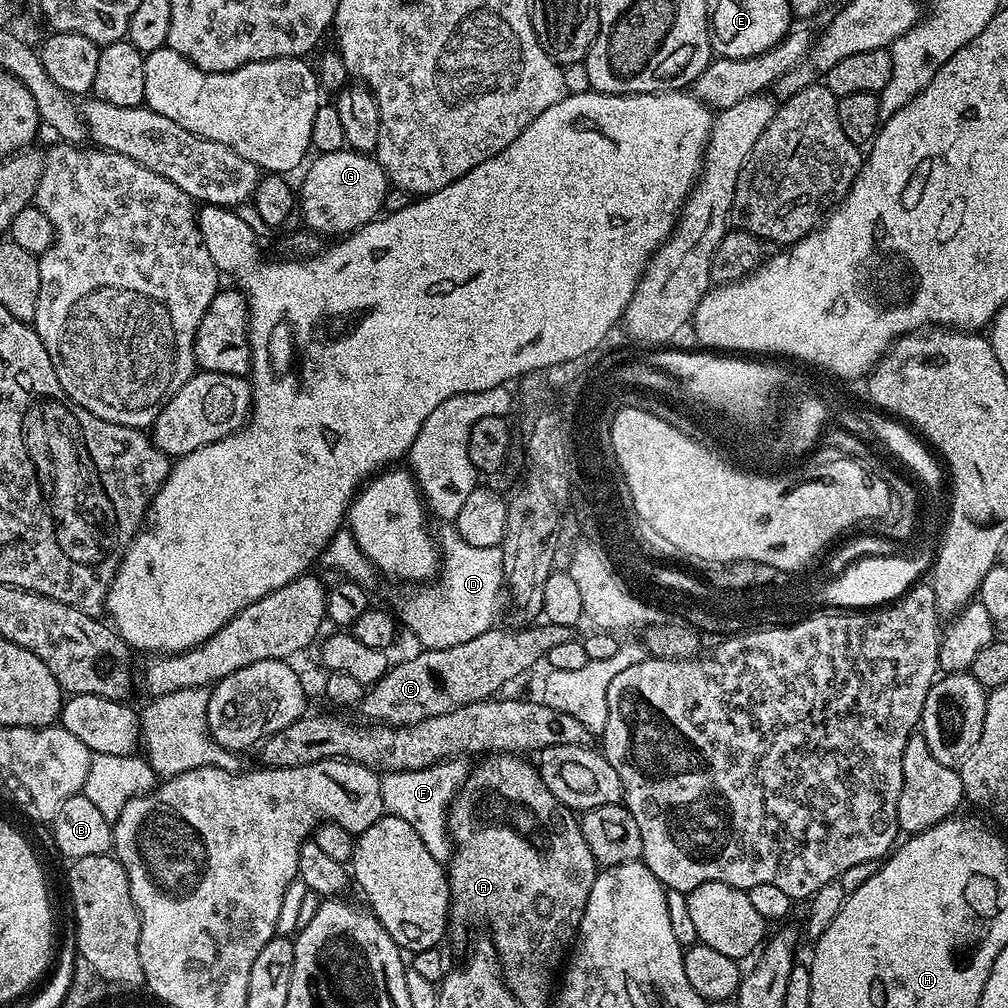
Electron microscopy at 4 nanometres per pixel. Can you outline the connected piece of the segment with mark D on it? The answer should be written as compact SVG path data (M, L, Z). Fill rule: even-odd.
M452 522L441 523L439 527L438 547L442 553L442 571L438 576L440 585L437 588L422 588L426 586L396 588L392 592L393 606L391 605L391 607L394 609L399 623L401 625L404 623L416 635L416 640L420 643L419 647L424 650L458 646L464 640L469 640L486 630L497 627L499 620L496 619L503 614L504 604L506 608L506 577L500 547L470 546L470 542L461 538L459 527Z

